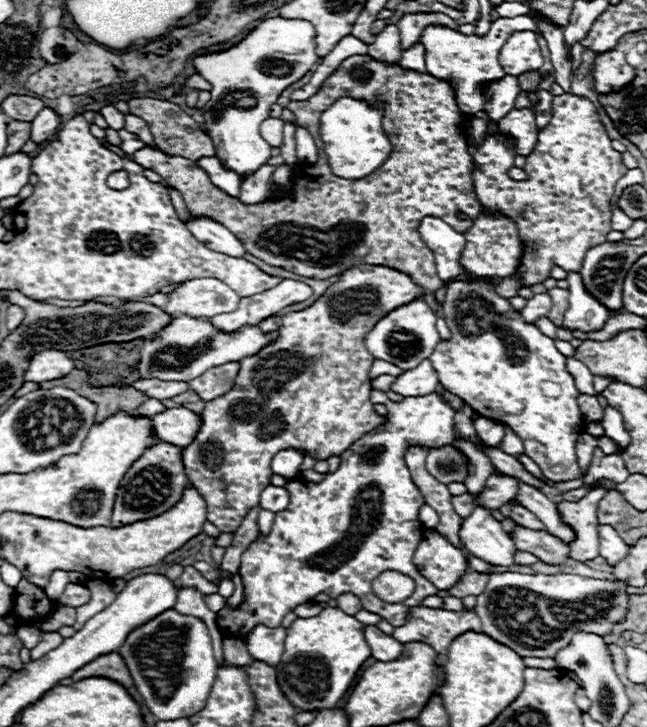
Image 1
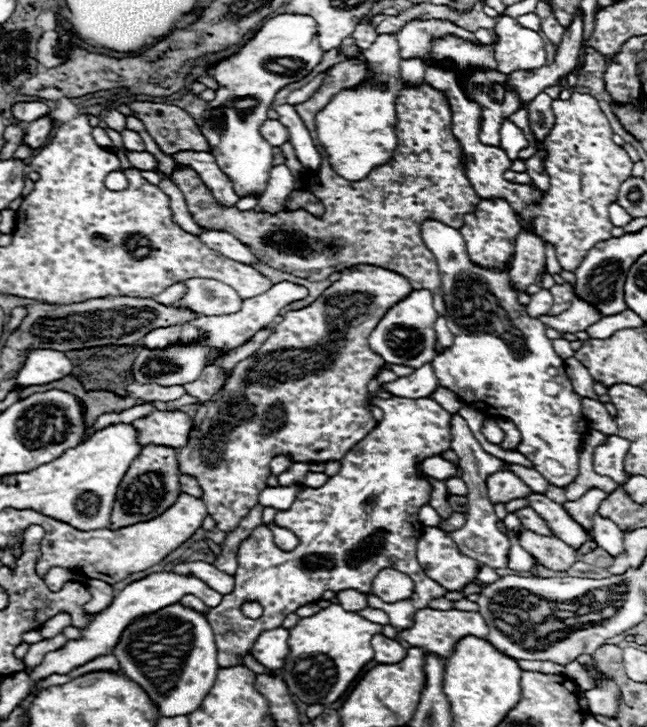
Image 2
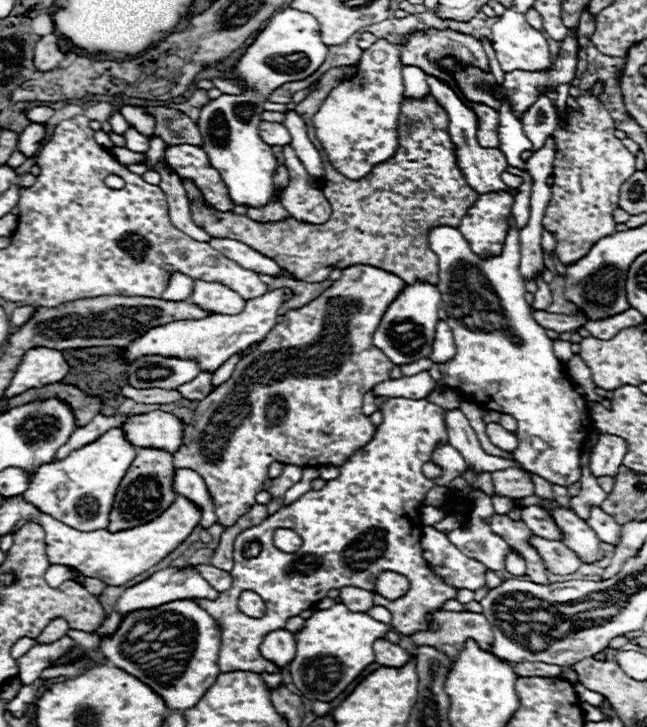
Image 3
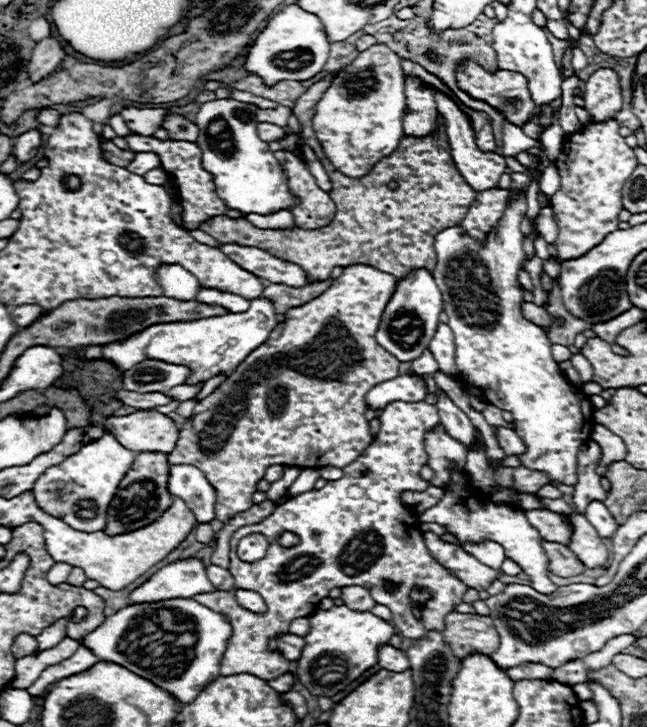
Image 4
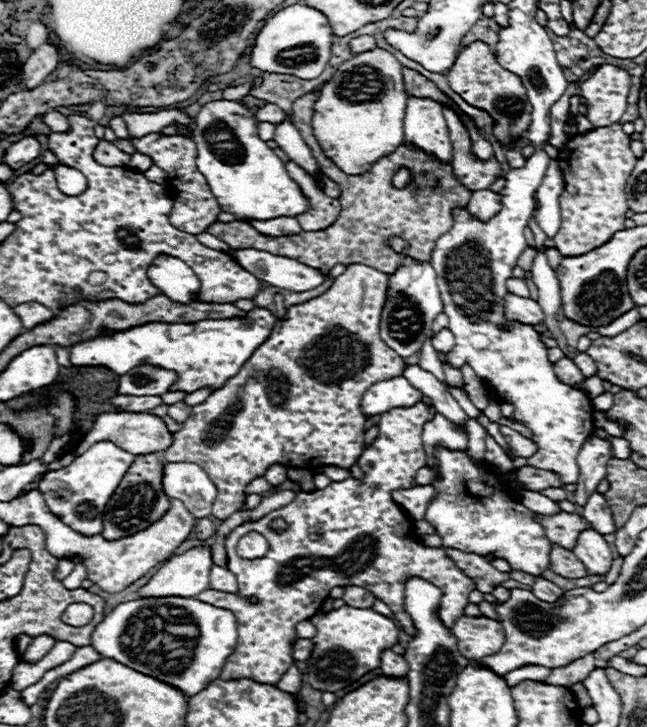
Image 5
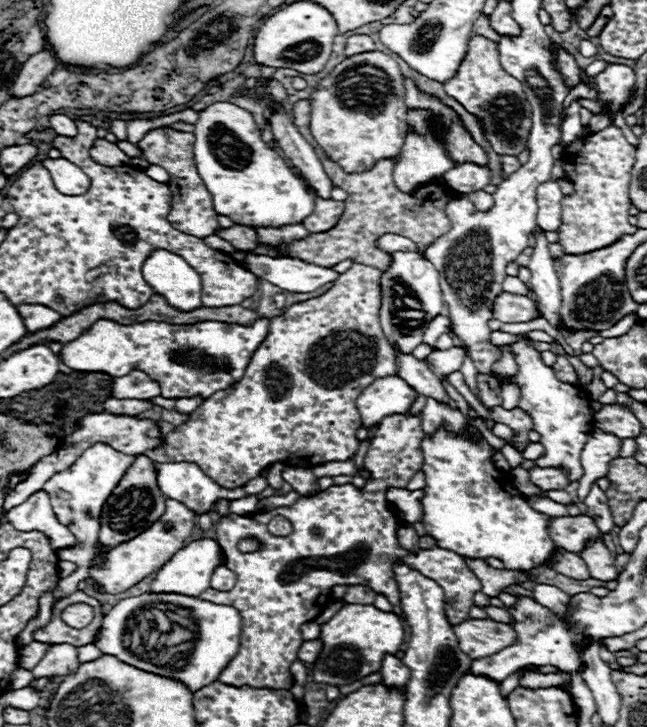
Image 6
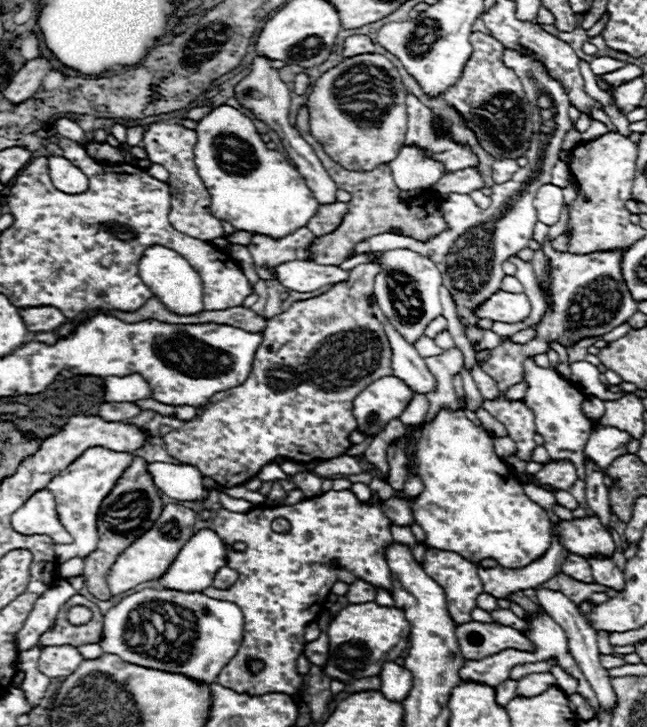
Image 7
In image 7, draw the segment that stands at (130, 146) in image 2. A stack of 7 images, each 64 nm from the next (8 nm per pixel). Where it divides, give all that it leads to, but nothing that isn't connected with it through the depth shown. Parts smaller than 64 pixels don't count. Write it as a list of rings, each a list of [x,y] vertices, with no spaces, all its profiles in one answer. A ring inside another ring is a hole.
[[[174,122],[150,124],[148,130],[144,132],[144,150],[148,154],[148,160],[164,166],[170,172],[170,180],[168,180],[170,196],[172,196],[172,210],[168,216],[170,224],[188,236],[196,236],[200,240],[212,240],[224,236],[224,232],[220,220],[216,220],[210,214],[210,194],[198,176],[194,164],[194,146],[196,146],[196,132],[182,128]]]

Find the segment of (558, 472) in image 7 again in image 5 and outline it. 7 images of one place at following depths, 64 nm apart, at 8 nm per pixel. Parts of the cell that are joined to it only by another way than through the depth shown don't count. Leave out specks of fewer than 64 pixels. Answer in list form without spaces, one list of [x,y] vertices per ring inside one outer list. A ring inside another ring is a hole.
[[[522,466],[516,470],[516,478],[518,482],[532,492],[540,492],[544,488],[558,488],[562,486],[560,478],[554,472],[544,472],[538,468],[530,468],[530,466]]]

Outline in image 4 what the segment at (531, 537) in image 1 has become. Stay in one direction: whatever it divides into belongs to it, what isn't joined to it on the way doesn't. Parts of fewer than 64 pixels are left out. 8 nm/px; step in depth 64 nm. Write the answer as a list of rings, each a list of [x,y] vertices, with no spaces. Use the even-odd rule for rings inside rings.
[[[542,540],[540,546],[548,556],[548,568],[552,574],[566,578],[584,572],[586,566],[576,558],[576,554],[568,546],[562,546],[558,542],[546,542],[546,540]]]

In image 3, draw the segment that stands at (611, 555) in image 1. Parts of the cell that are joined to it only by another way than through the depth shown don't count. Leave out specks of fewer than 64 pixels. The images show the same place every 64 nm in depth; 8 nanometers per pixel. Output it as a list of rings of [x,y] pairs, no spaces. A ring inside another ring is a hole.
[[[592,508],[588,524],[596,532],[600,542],[606,542],[610,546],[618,546],[618,542],[620,542],[620,524],[616,524],[616,520],[612,520],[612,516],[604,514],[600,508]]]

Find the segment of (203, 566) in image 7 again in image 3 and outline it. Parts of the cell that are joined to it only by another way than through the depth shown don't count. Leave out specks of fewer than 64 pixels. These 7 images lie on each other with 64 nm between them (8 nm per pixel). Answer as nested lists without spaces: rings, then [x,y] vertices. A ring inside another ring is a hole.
[[[166,568],[166,570],[160,570],[160,572],[154,572],[150,578],[146,578],[144,582],[132,586],[132,588],[126,588],[122,592],[122,596],[118,598],[114,610],[104,616],[102,624],[94,630],[98,636],[114,636],[116,630],[120,628],[124,616],[128,612],[136,612],[136,610],[146,610],[146,608],[156,608],[156,606],[162,606],[162,604],[168,604],[168,602],[174,602],[174,600],[184,600],[184,598],[208,598],[208,600],[216,600],[218,598],[218,592],[196,572],[196,570],[186,570],[186,568]]]

